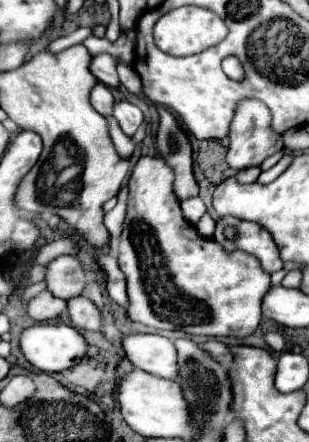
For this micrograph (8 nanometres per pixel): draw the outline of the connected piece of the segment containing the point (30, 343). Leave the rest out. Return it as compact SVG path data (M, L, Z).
M34 324L20 332L20 350L42 372L60 372L82 360L84 338L66 324Z

